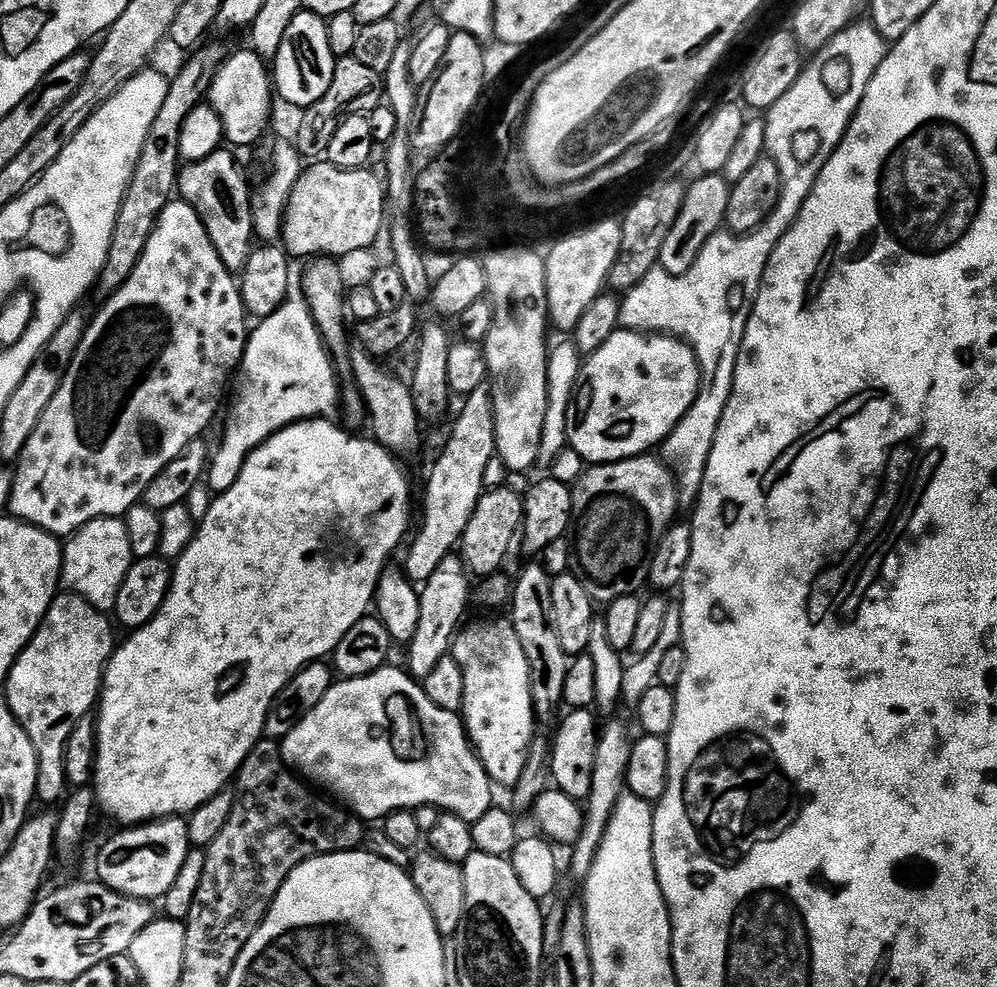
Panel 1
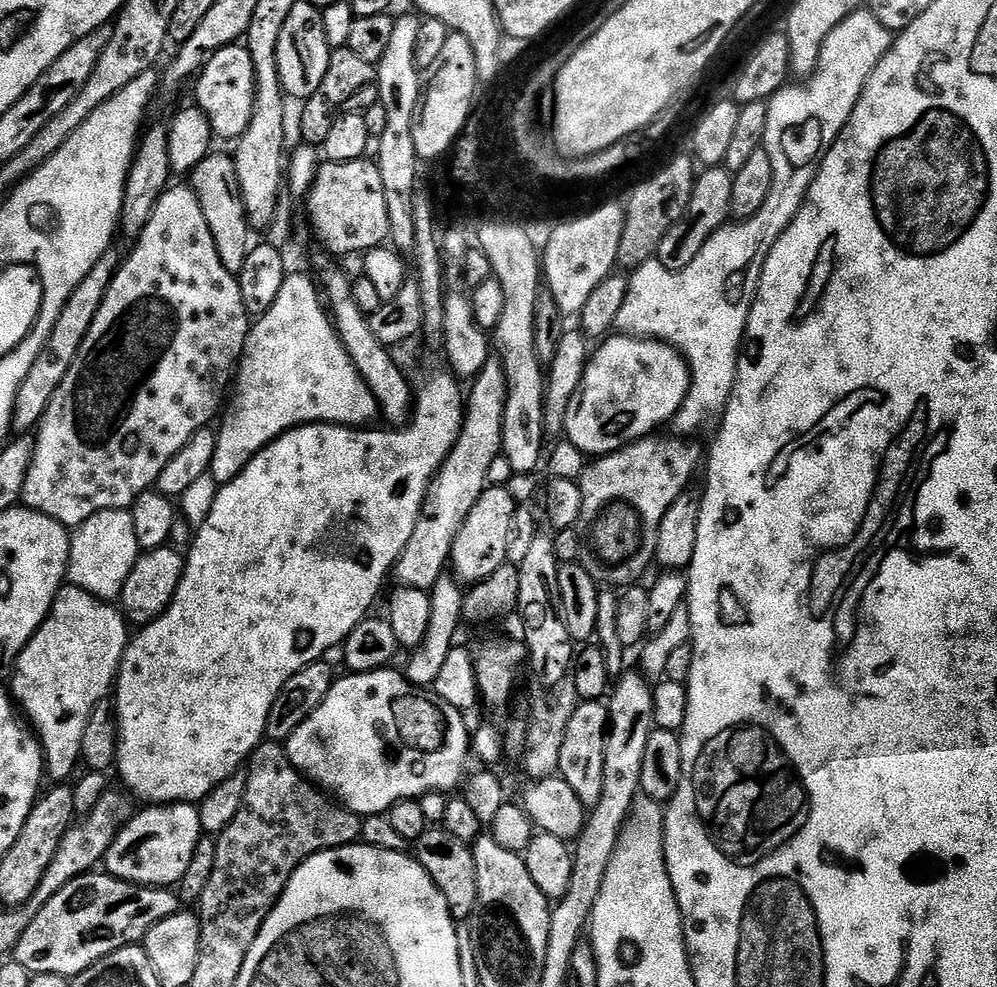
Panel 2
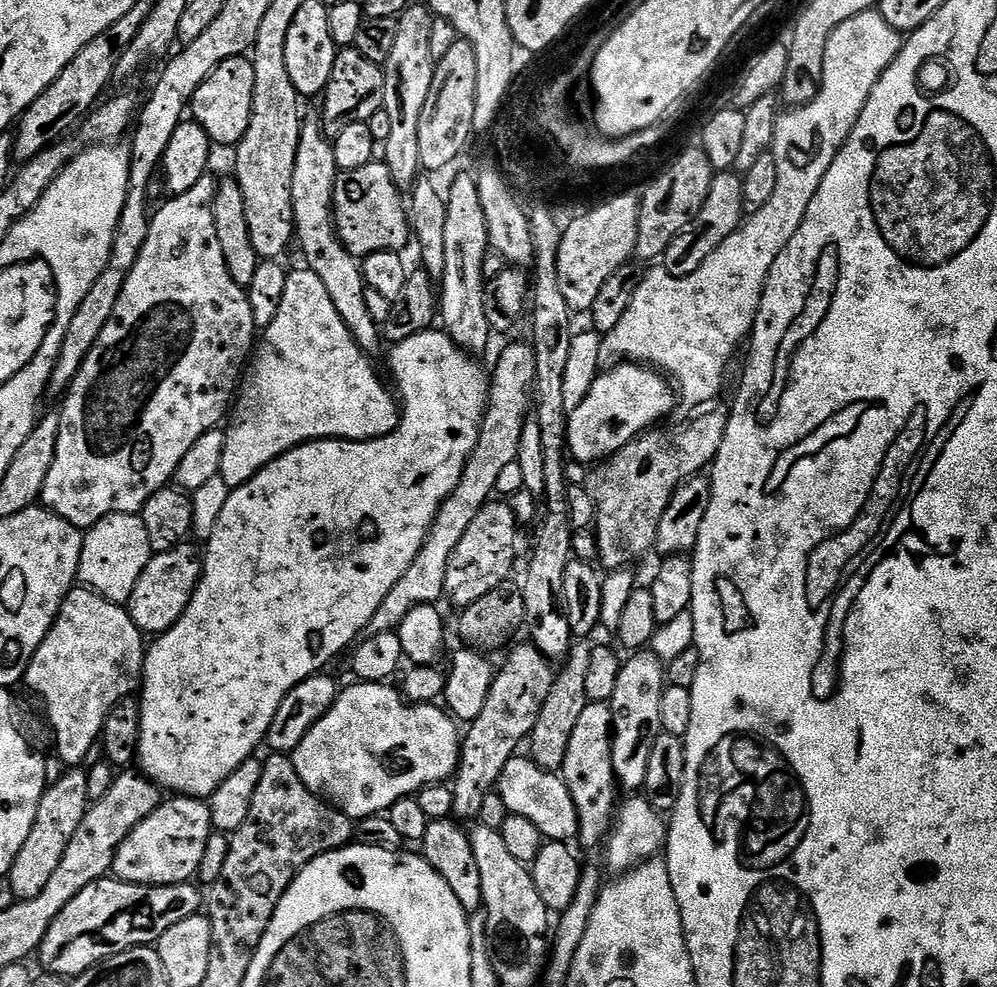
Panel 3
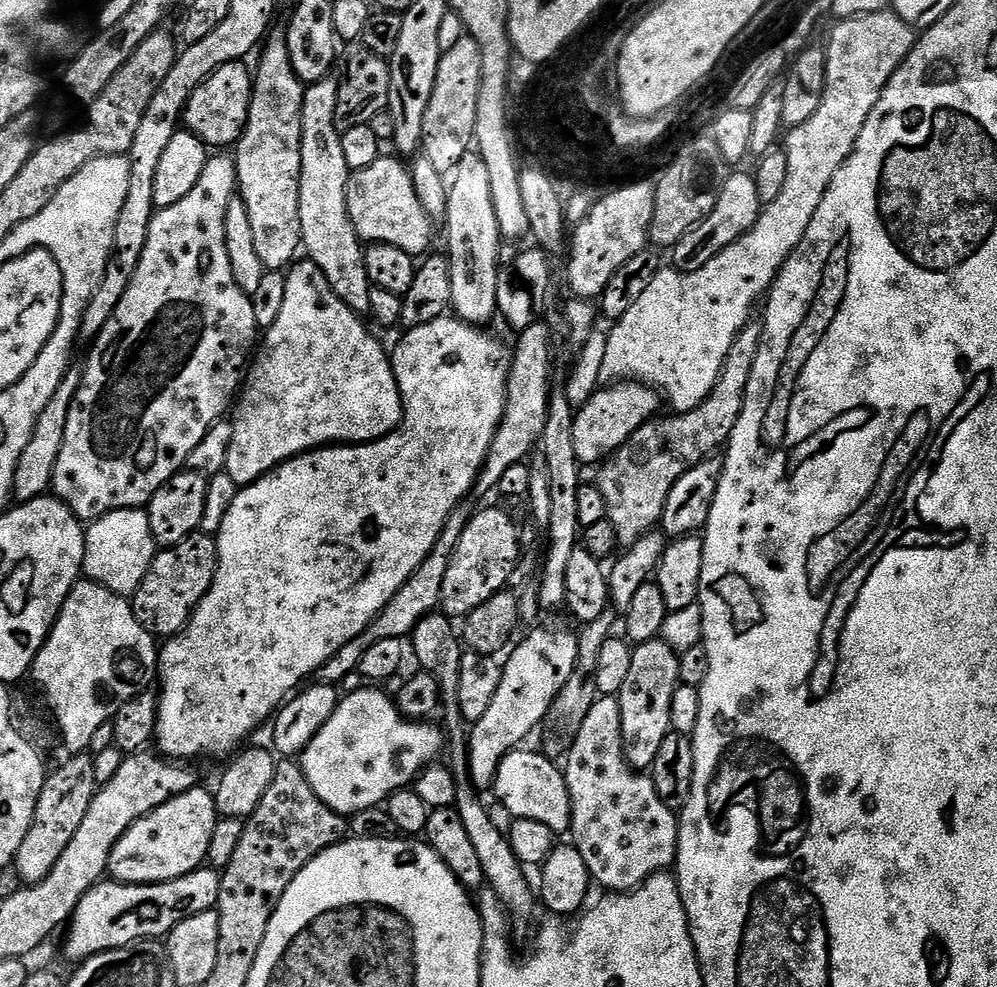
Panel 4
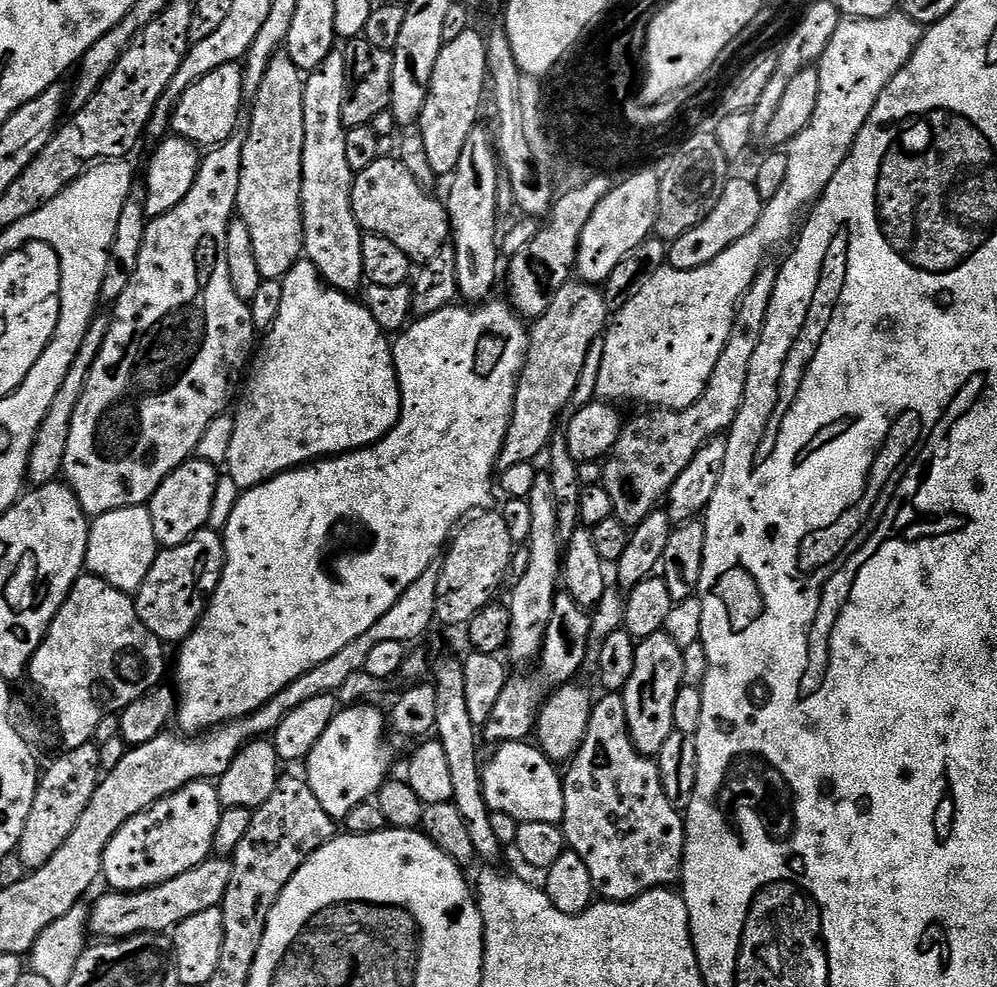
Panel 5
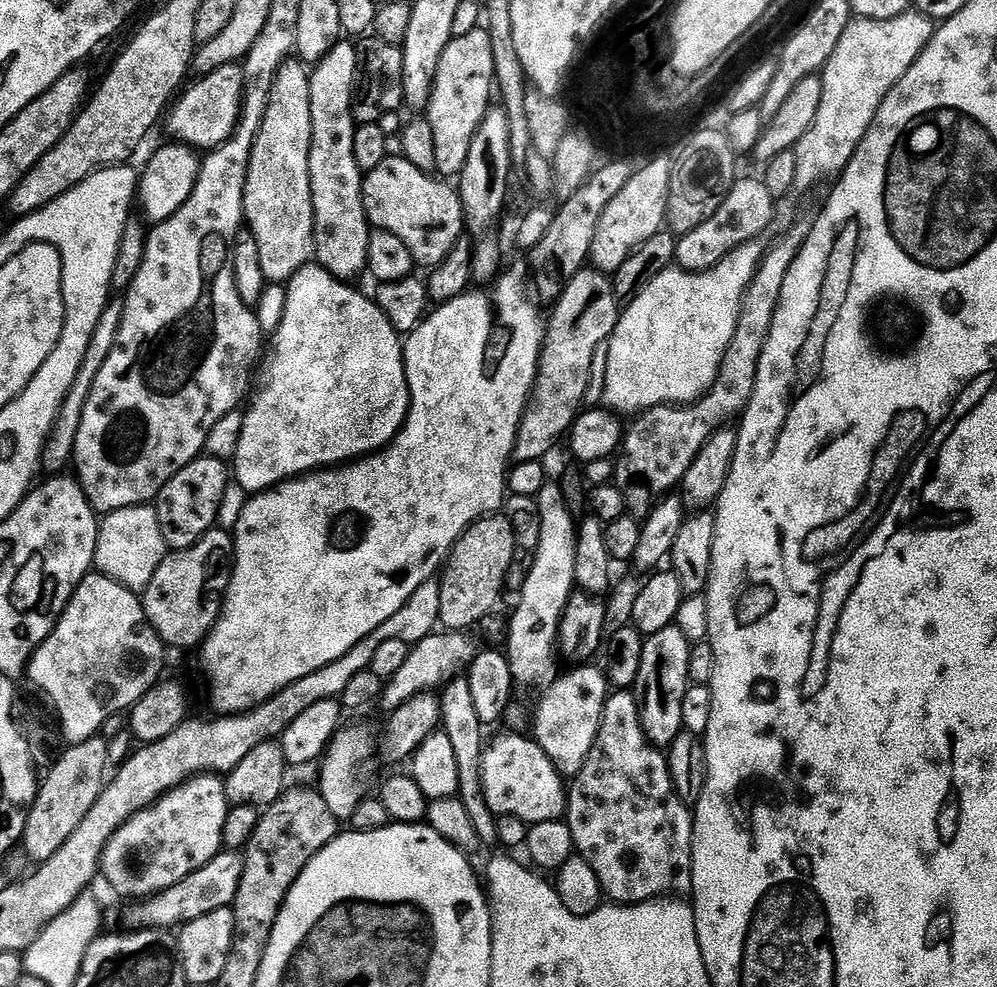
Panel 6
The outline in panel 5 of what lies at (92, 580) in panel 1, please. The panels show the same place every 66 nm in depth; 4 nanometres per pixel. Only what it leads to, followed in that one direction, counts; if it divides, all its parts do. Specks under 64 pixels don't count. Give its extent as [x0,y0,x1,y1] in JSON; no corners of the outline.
[85,507,159,595]

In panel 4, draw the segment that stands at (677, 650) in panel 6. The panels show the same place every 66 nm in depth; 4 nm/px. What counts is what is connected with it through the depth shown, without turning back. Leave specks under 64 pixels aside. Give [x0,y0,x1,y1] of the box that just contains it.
[618,638,680,769]

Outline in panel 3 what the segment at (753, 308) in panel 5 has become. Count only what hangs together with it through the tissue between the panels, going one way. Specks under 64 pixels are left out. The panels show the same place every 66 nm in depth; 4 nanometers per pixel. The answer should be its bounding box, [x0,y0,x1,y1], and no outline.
[586,411,728,569]

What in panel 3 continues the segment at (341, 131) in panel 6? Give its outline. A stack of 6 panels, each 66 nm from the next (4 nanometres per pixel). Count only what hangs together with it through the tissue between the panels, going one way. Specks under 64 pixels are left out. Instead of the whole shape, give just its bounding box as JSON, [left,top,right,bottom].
[292,119,382,354]

